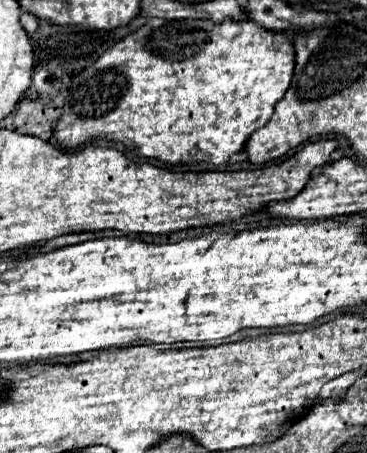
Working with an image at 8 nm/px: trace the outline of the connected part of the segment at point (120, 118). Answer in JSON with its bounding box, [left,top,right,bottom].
[55,19,295,165]

